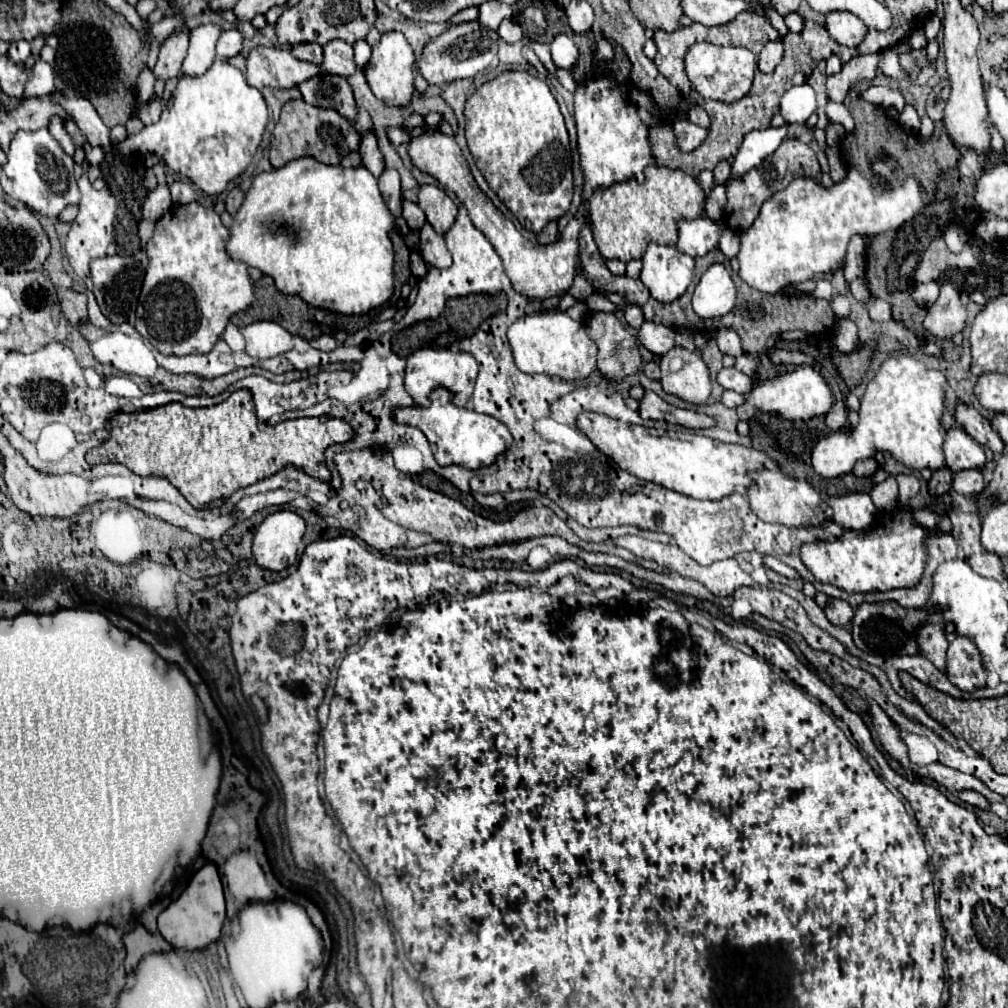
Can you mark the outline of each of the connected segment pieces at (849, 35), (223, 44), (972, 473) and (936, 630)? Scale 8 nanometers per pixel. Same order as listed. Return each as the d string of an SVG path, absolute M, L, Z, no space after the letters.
M830 12L826 14L826 30L832 40L838 44L856 48L862 40L868 28L860 18L856 18L852 12Z
M226 30L220 34L220 40L216 44L216 56L222 58L222 60L228 60L236 54L242 52L242 34L238 30Z
M962 470L962 472L954 474L952 478L954 478L952 488L964 496L976 496L984 488L984 480L982 480L980 470Z
M924 622L920 626L920 630L918 630L916 642L918 642L920 654L926 656L938 670L944 672L944 668L946 668L946 648L948 648L948 640L946 640L946 634L944 634L942 624Z

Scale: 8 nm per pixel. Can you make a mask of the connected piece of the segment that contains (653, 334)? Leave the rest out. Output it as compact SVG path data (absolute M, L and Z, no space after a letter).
M644 322L638 330L638 340L648 348L652 354L662 356L675 346L673 329L654 322Z

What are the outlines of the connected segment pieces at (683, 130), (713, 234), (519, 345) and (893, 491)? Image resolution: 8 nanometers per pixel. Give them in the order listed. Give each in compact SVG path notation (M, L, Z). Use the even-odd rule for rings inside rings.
M676 118L672 122L672 130L674 130L674 136L676 136L676 144L682 152L696 150L708 136L706 128L692 124L690 120L682 120L682 118Z
M696 218L696 220L680 220L678 222L678 242L676 248L692 258L708 254L716 248L722 228L718 222L710 218Z
M566 312L522 316L508 328L508 342L516 366L524 374L548 374L572 382L586 380L592 372L596 372L598 348L586 334L586 328L580 322L574 322Z
M888 476L884 482L876 484L870 492L870 498L874 506L882 512L892 512L898 506L898 484L892 476Z

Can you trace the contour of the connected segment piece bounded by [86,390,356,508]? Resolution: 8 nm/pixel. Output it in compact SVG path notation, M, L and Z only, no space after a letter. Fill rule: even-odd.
M236 390L228 400L208 408L168 404L144 412L118 412L110 420L110 438L86 454L90 464L120 462L138 476L168 478L194 508L218 508L238 488L270 478L286 466L296 466L308 476L330 482L324 452L332 444L354 438L350 422L334 416L284 420L270 426L256 418L250 390Z

